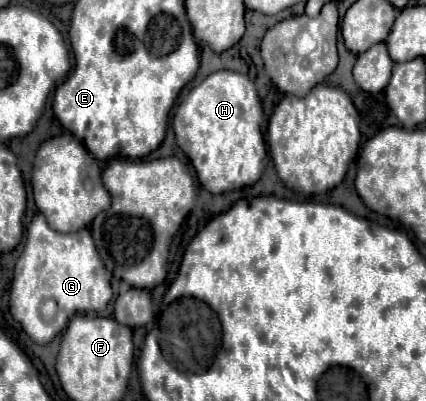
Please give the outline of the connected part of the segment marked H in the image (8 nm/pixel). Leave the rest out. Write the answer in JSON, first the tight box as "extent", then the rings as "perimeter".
{"extent":[172,69,266,193],"perimeter":[[[222,69],[222,71],[210,73],[200,85],[192,87],[186,93],[186,97],[180,101],[174,113],[172,127],[176,133],[176,143],[192,161],[202,187],[210,193],[224,193],[224,191],[252,185],[260,179],[262,159],[266,157],[266,145],[264,145],[260,123],[262,123],[262,105],[260,105],[254,83],[242,73]]]}

